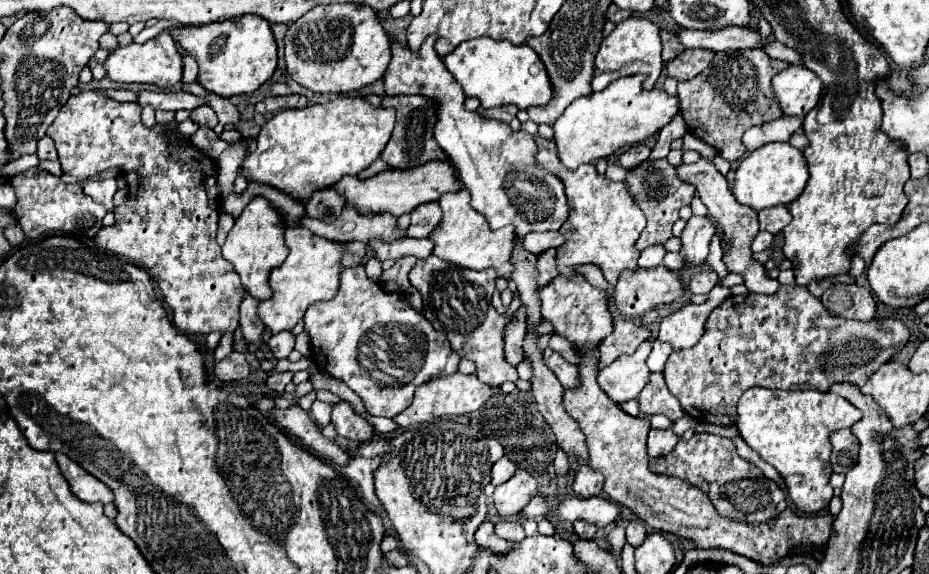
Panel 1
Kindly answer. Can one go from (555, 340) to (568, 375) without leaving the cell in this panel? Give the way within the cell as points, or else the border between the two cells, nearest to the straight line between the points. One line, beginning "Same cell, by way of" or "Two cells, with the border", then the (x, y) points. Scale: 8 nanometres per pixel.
Two cells, with the border (549, 347), (552, 350), (554, 350), (554, 352), (560, 354), (560, 356), (564, 358), (566, 362), (569, 362), (570, 364), (574, 363), (576, 365)

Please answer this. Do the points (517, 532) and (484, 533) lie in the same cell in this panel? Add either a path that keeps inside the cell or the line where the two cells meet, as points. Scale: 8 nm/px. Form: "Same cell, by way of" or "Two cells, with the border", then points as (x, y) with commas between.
Two cells, with the border (495, 525), (495, 533), (500, 538), (504, 538), (504, 540), (507, 540), (511, 543)

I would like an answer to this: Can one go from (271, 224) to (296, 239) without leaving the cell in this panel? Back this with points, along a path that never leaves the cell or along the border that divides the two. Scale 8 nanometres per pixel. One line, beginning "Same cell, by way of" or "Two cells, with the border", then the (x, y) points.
Two cells, with the border (259, 301), (272, 295), (272, 289), (269, 285), (270, 272), (280, 266), (288, 257), (289, 248), (286, 246), (285, 241), (287, 228)

